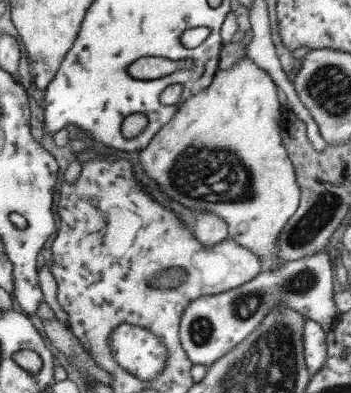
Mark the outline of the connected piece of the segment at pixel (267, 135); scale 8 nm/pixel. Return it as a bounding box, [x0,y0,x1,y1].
[139,56,299,271]

